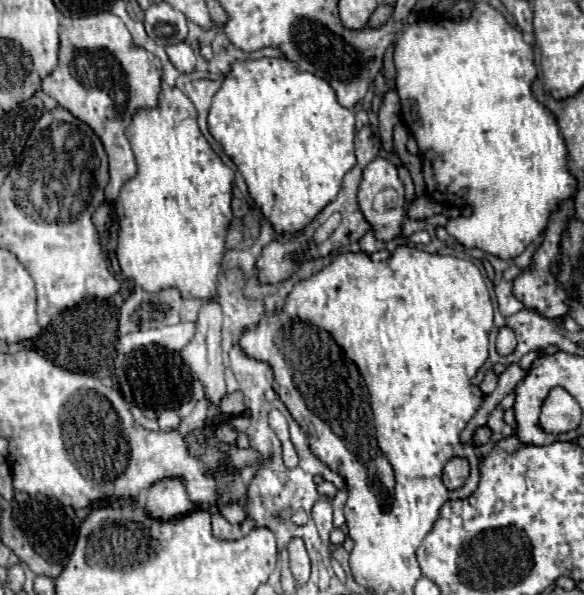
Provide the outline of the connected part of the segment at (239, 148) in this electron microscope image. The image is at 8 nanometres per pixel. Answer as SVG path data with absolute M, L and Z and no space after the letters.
M286 58L234 62L222 88L212 100L208 130L238 166L250 198L280 236L302 232L302 228L306 228L318 212L336 198L344 174L356 164L354 112L338 104L336 92L326 80L308 72L298 72L296 64Z

